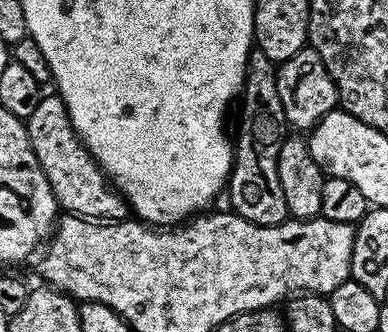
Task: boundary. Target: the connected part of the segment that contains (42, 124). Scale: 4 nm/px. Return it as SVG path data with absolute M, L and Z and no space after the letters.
M42 94L35 113L31 113L31 117L25 123L25 131L29 134L31 149L51 185L58 208L62 212L94 221L120 221L126 218L125 196L120 191L111 189L105 172L77 136L77 130L73 128L73 122L60 95Z

